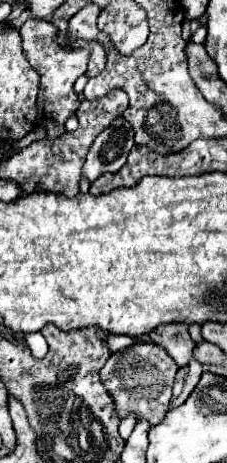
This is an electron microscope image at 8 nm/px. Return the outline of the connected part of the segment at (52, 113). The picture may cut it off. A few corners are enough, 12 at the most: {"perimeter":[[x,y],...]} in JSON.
{"perimeter":[[45,19],[19,29],[41,77],[35,129],[65,131],[79,109],[73,83],[89,51],[61,49]]}

